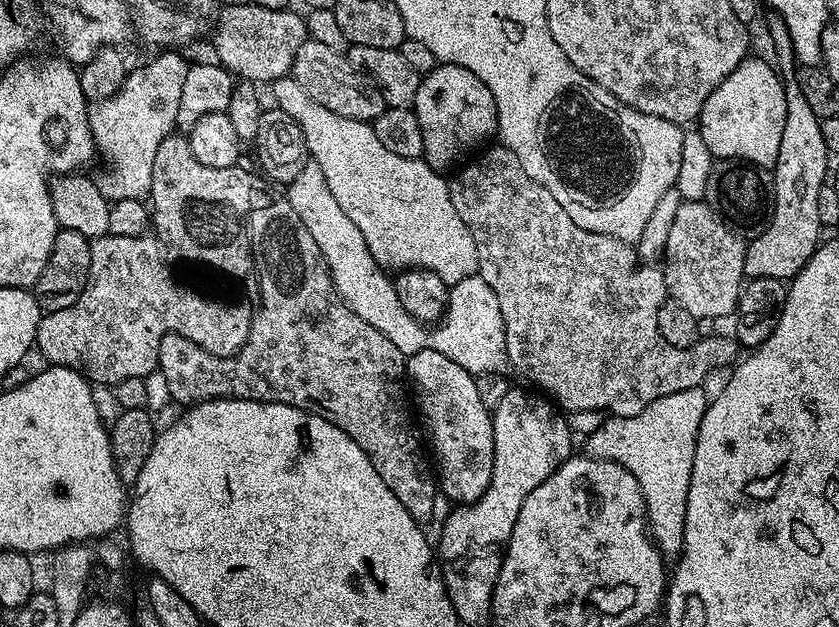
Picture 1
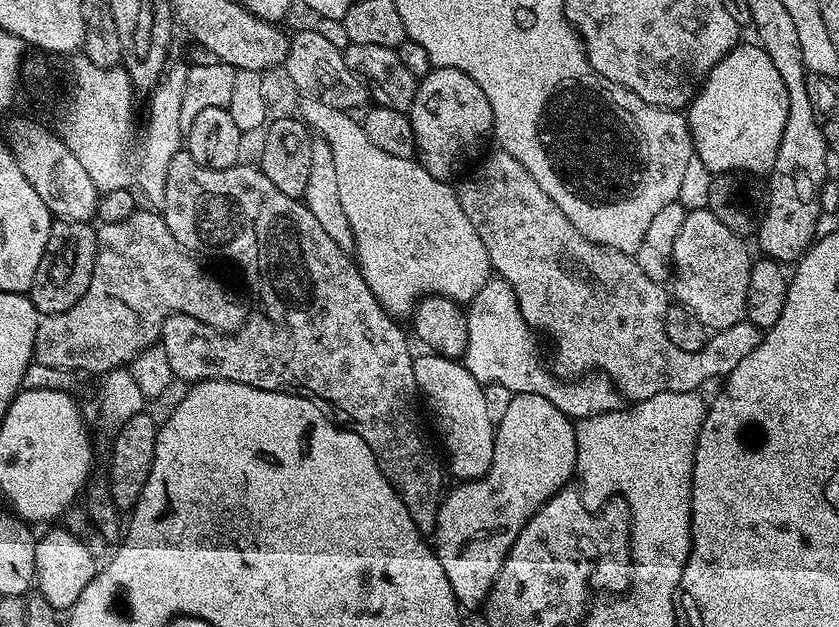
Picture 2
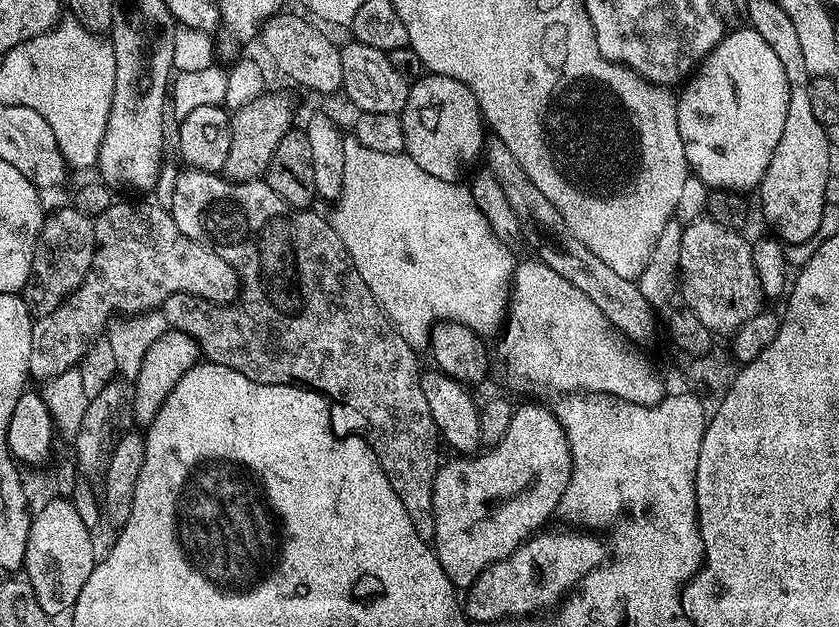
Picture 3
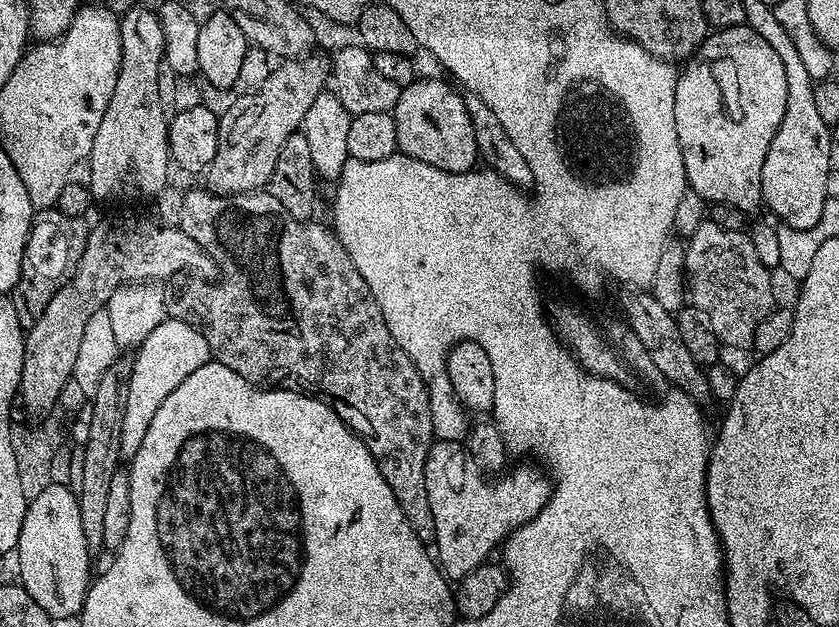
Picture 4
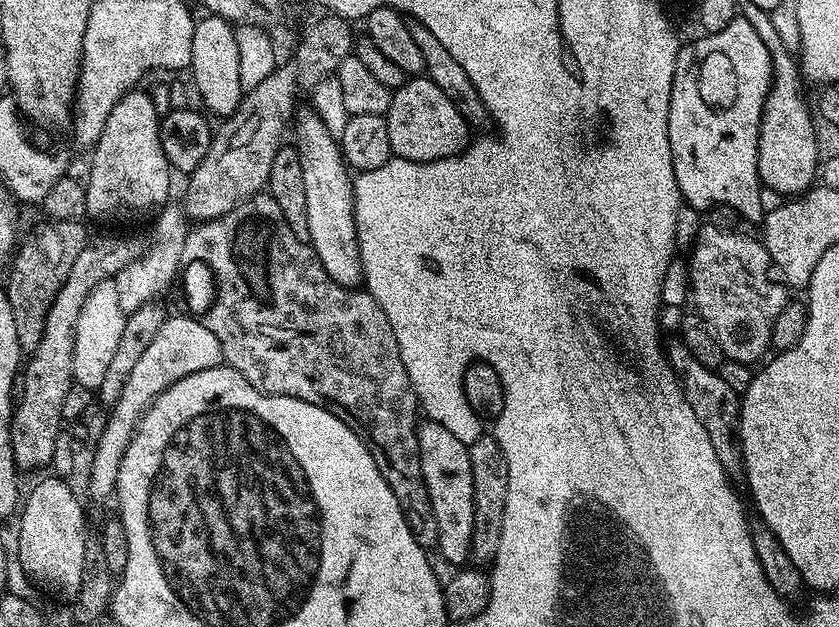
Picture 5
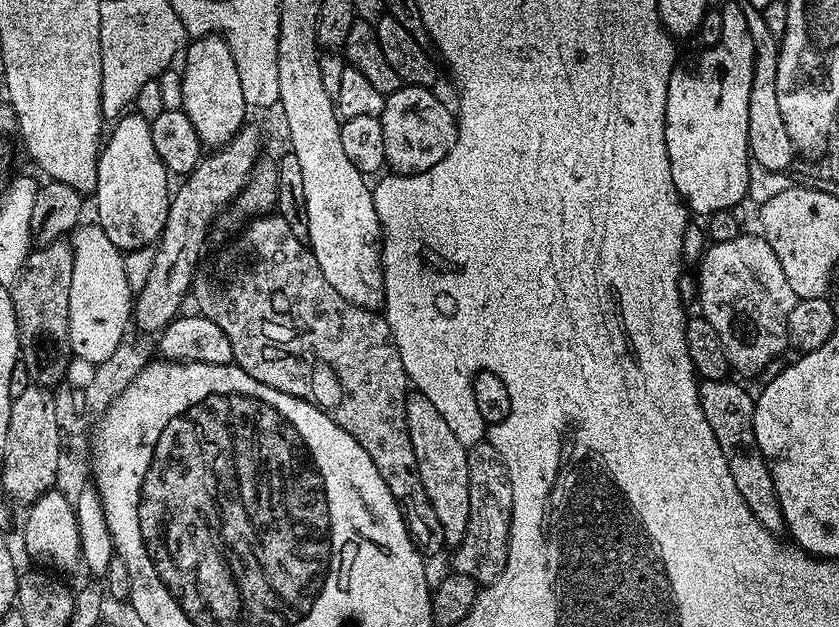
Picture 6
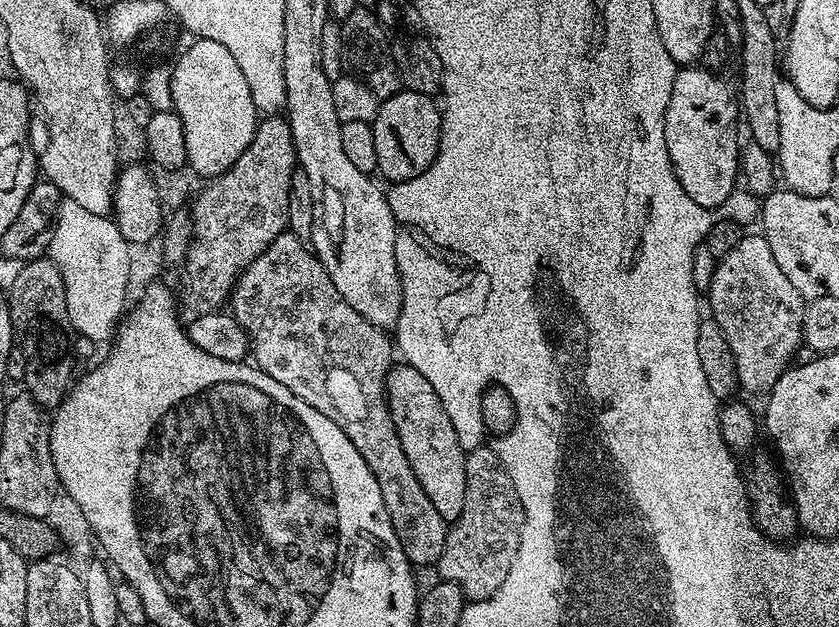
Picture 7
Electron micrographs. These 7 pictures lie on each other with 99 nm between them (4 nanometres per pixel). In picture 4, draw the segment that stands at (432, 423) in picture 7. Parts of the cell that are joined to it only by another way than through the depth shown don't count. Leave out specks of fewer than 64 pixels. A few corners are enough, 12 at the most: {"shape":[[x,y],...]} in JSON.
{"shape":[[465,445],[426,458],[434,556],[449,581],[485,563],[546,506],[528,462],[512,496],[480,480]]}

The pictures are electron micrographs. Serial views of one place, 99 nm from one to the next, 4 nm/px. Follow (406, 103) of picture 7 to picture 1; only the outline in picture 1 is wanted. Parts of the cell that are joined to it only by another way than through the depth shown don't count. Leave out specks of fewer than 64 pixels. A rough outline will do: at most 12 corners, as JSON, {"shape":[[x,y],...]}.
{"shape":[[440,64],[418,86],[422,159],[441,174],[497,131],[486,82]]}

